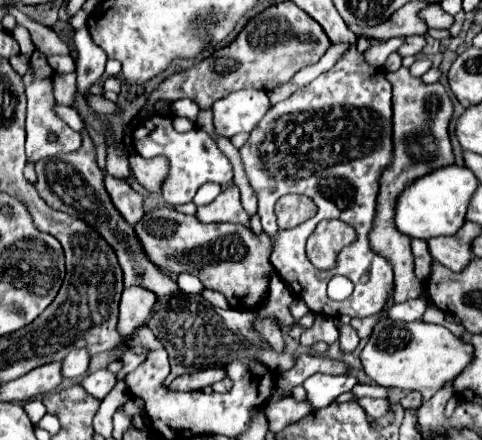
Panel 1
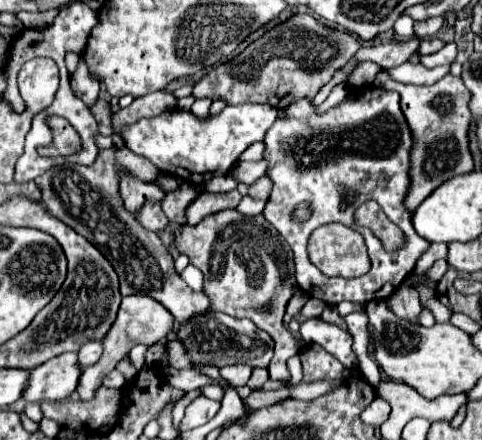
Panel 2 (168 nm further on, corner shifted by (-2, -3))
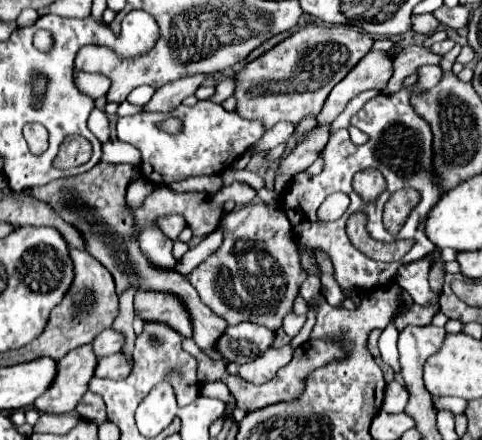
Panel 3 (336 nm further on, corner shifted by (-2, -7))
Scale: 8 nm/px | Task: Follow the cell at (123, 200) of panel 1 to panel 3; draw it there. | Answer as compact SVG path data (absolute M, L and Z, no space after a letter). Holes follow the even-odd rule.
M170 215L170 217L162 219L162 223L158 223L158 225L160 225L160 229L162 229L162 233L166 237L170 237L172 241L176 241L178 235L180 235L180 231L186 227L186 219L182 215Z

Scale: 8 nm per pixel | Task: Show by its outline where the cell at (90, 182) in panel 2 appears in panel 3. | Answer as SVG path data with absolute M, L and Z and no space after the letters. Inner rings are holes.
M100 161L86 173L70 179L56 179L48 185L34 187L32 193L36 199L50 203L62 219L74 223L84 235L88 243L88 253L96 257L102 265L108 267L116 281L116 291L122 291L130 279L138 279L140 289L154 289L154 291L174 291L174 295L182 297L192 319L194 319L194 341L202 351L214 351L216 343L222 337L222 331L228 323L214 315L198 297L196 289L178 273L178 271L150 271L146 267L146 259L138 251L138 243L130 243L126 235L130 235L130 215L126 215L126 187L134 175L134 165L110 165Z

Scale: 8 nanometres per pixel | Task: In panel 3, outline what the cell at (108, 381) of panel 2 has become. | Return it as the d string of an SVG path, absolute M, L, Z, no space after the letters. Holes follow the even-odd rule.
M122 351L114 353L114 355L108 355L108 357L102 357L98 361L98 367L96 367L96 377L104 377L104 379L126 379L130 373L132 373L132 367L134 367L134 359L130 357L130 361L126 359L128 355L124 355Z

